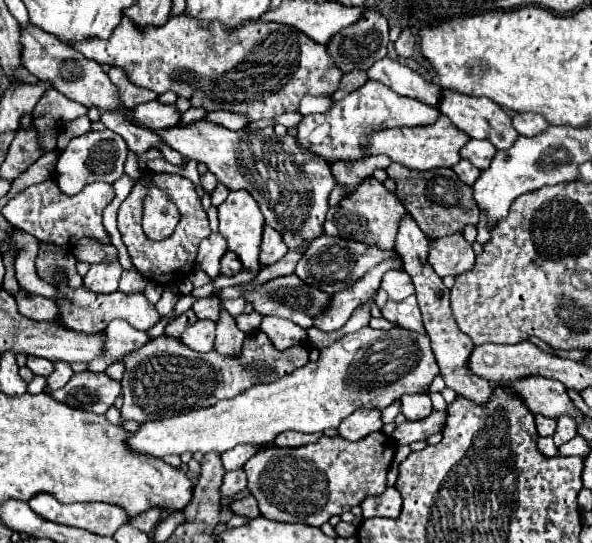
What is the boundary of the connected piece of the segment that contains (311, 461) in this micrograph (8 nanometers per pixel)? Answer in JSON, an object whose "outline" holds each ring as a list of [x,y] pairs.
{"outline":[[[377,431],[367,435],[361,441],[343,441],[341,437],[321,437],[317,443],[303,445],[303,447],[275,447],[267,445],[263,451],[259,451],[255,457],[247,461],[243,467],[247,473],[247,489],[259,503],[259,511],[263,517],[279,523],[303,523],[321,527],[327,523],[333,515],[341,515],[351,511],[355,505],[359,505],[369,495],[381,495],[387,489],[385,477],[387,469],[395,455],[395,441],[387,437],[385,433]]]}

